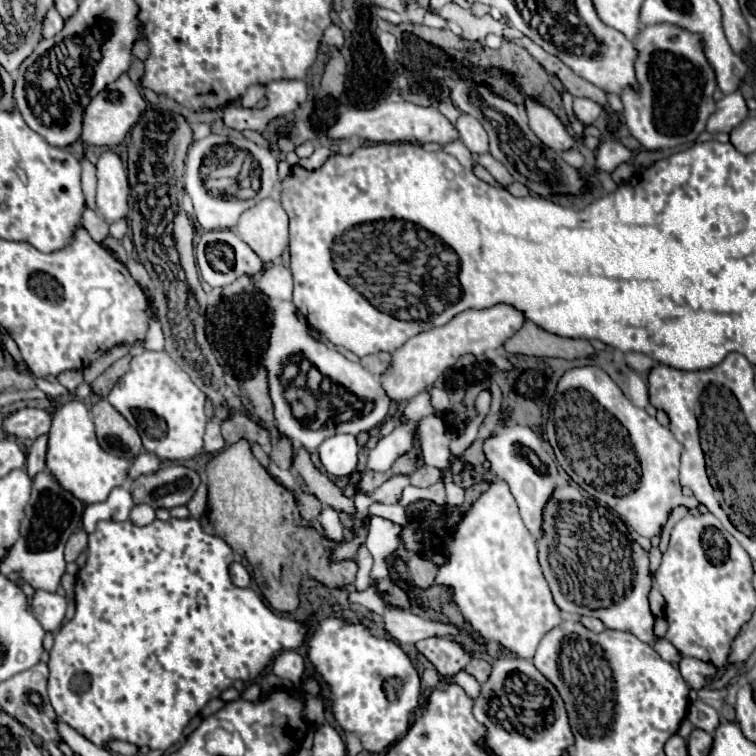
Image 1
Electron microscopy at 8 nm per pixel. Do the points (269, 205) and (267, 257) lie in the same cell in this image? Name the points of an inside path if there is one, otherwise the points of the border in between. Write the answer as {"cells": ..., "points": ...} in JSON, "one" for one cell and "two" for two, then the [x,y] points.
{"cells":"one","points":[[270,231]]}

